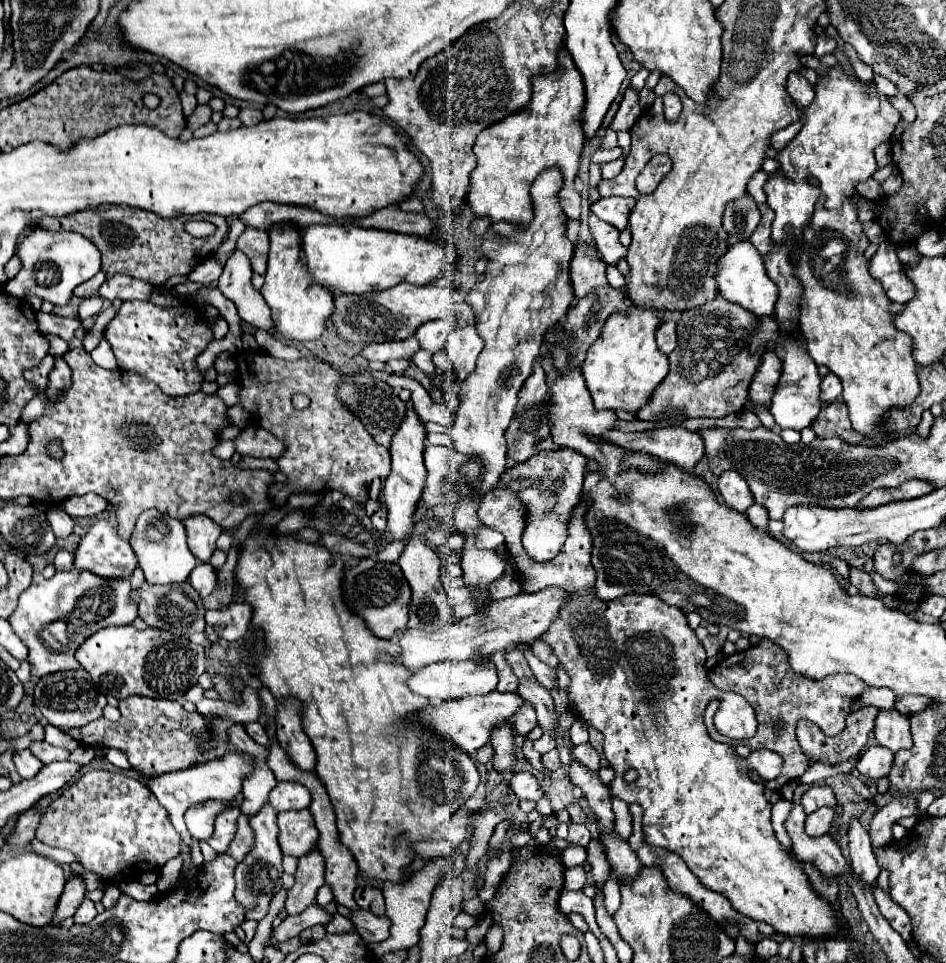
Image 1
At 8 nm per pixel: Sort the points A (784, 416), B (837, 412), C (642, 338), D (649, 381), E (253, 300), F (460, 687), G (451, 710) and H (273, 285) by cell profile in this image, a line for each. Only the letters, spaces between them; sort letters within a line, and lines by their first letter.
A
B
C D
E
F
G
H

